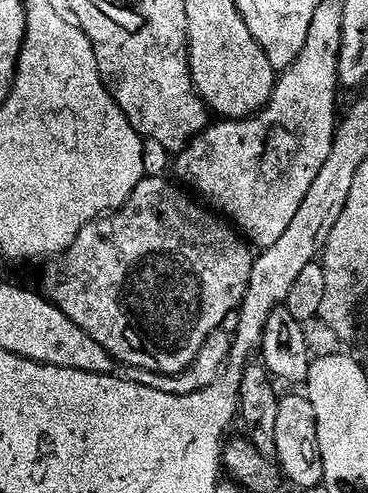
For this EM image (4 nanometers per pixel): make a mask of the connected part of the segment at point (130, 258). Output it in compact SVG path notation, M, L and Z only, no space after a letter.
M162 176L144 178L118 212L93 220L83 227L77 234L73 246L69 246L67 251L54 262L48 263L51 265L48 266L47 273L43 276L44 289L42 288L51 303L57 305L70 320L77 322L77 326L81 326L81 330L85 330L85 334L89 334L89 338L101 342L101 346L105 346L105 350L120 365L128 364L131 368L144 368L145 371L151 372L150 374L155 376L179 376L193 366L193 362L201 354L207 339L220 331L226 325L223 323L226 322L227 315L230 312L232 315L242 304L243 295L247 293L251 271L255 265L252 249L245 243L244 237L226 219L220 218L214 211L206 212L202 208L204 205L198 199L190 200L186 196L188 193L178 183L170 184L169 181L170 179Z

